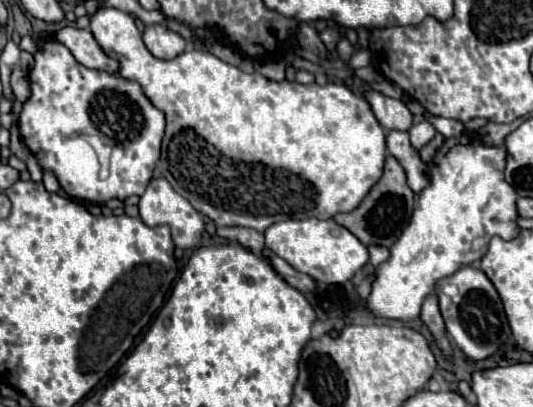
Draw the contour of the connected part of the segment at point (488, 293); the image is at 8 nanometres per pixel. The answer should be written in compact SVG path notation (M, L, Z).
M461 267L447 279L439 279L435 285L439 297L439 309L453 343L469 357L469 359L485 359L493 355L509 337L511 329L503 311L503 303L497 295L497 289L489 281L489 277L473 267Z

